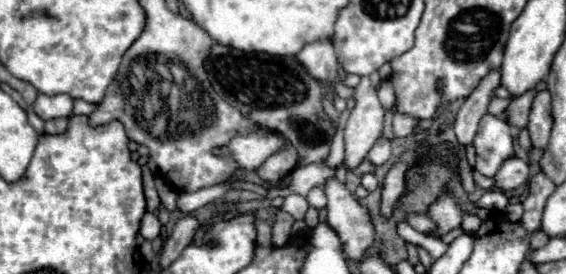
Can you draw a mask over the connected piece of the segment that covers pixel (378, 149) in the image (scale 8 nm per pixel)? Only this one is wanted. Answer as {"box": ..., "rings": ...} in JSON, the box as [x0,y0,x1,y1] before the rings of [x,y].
{"box":[368,136,390,166],"rings":[[[382,136],[382,138],[372,146],[372,150],[368,152],[368,160],[370,160],[372,164],[380,166],[380,164],[384,164],[388,158],[390,158],[390,140]]]}

